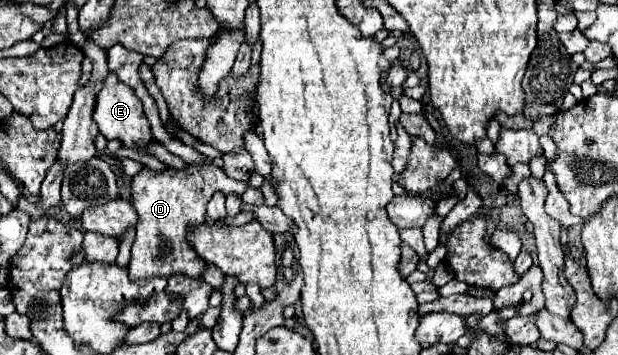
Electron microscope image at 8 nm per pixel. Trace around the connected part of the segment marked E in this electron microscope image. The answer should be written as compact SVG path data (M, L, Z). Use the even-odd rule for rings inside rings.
M112 71L104 77L102 89L96 93L94 121L98 123L98 129L106 139L120 139L128 149L144 149L144 145L152 139L150 123L144 115L142 101L136 97L134 89L124 85Z

